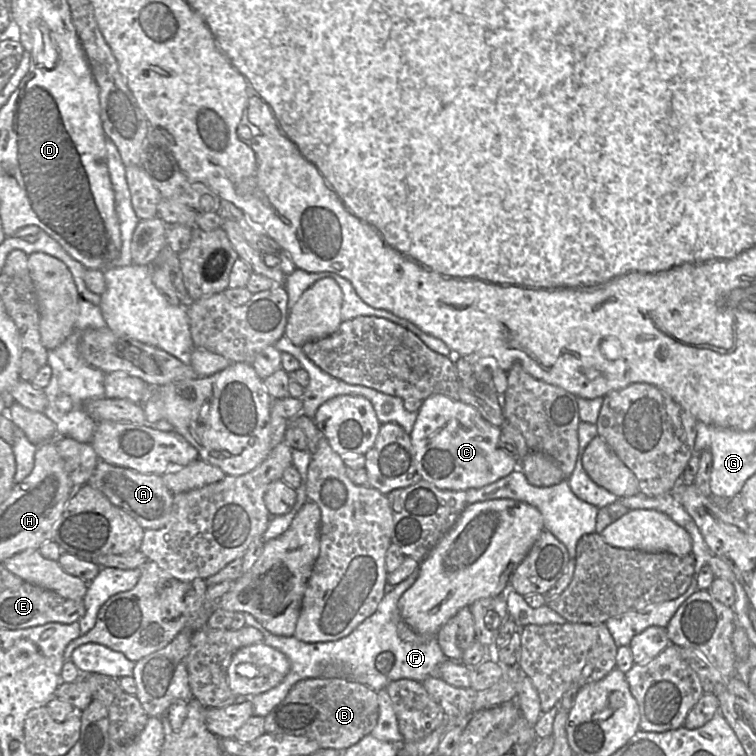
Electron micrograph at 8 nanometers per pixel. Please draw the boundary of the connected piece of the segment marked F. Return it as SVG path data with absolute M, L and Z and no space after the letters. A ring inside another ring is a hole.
M420 563L411 575L384 595L371 616L360 623L349 635L336 641L307 643L294 636L278 636L266 630L250 613L244 612L246 626L259 630L263 634L263 642L282 652L290 662L290 671L281 683L267 692L251 697L254 716L265 717L284 700L297 682L309 678L321 678L325 667L341 668L341 674L345 674L343 679L365 684L376 692L386 689L391 682L400 679L422 682L430 676L439 678L438 668L447 658L438 644L437 636L418 635L402 621L398 608L399 599L415 583L419 574ZM384 651L390 651L395 658L388 672L381 672L376 668L376 658Z

